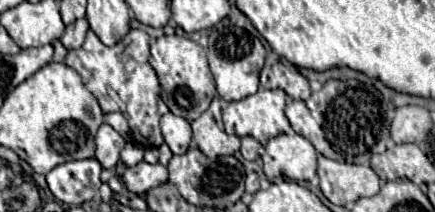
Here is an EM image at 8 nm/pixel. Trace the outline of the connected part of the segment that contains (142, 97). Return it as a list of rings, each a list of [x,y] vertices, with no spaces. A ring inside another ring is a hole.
[[[130,29],[114,47],[106,47],[94,31],[88,31],[80,49],[72,49],[66,57],[66,65],[76,69],[84,87],[98,99],[104,113],[118,111],[130,125],[130,137],[138,147],[160,147],[164,143],[160,133],[160,117],[168,111],[160,97],[160,83],[156,71],[148,63],[150,47],[148,35],[140,29]]]

